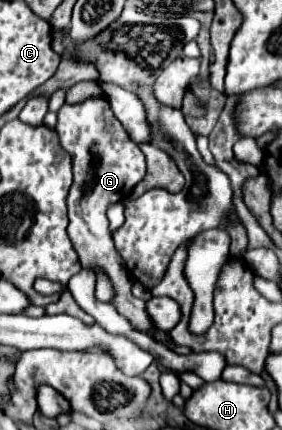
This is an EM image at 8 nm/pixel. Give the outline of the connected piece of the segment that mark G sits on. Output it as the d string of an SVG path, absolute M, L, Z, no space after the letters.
M99 96L99 98L87 98L85 102L79 102L79 104L69 104L65 102L61 106L61 110L57 112L59 114L59 122L55 126L57 134L59 134L59 140L61 140L61 146L65 148L65 152L71 156L73 160L73 184L71 184L71 190L69 190L69 196L67 196L67 208L69 208L69 226L67 226L67 234L73 242L73 248L77 250L79 254L79 260L81 260L81 266L85 268L91 268L95 270L97 266L105 268L105 272L109 274L111 282L113 282L113 288L117 290L115 294L115 308L127 316L131 320L131 324L135 328L139 328L141 332L153 332L157 330L157 326L153 326L149 322L149 314L145 310L145 302L135 298L131 294L131 286L133 286L133 278L129 276L129 270L125 270L125 262L121 260L121 256L117 254L115 246L113 246L113 238L111 238L111 232L109 232L109 220L105 216L105 210L109 208L109 204L113 202L123 202L129 198L131 190L137 186L137 182L143 180L145 176L145 154L141 152L141 148L129 138L127 130L121 126L121 122L117 122L109 102Z

